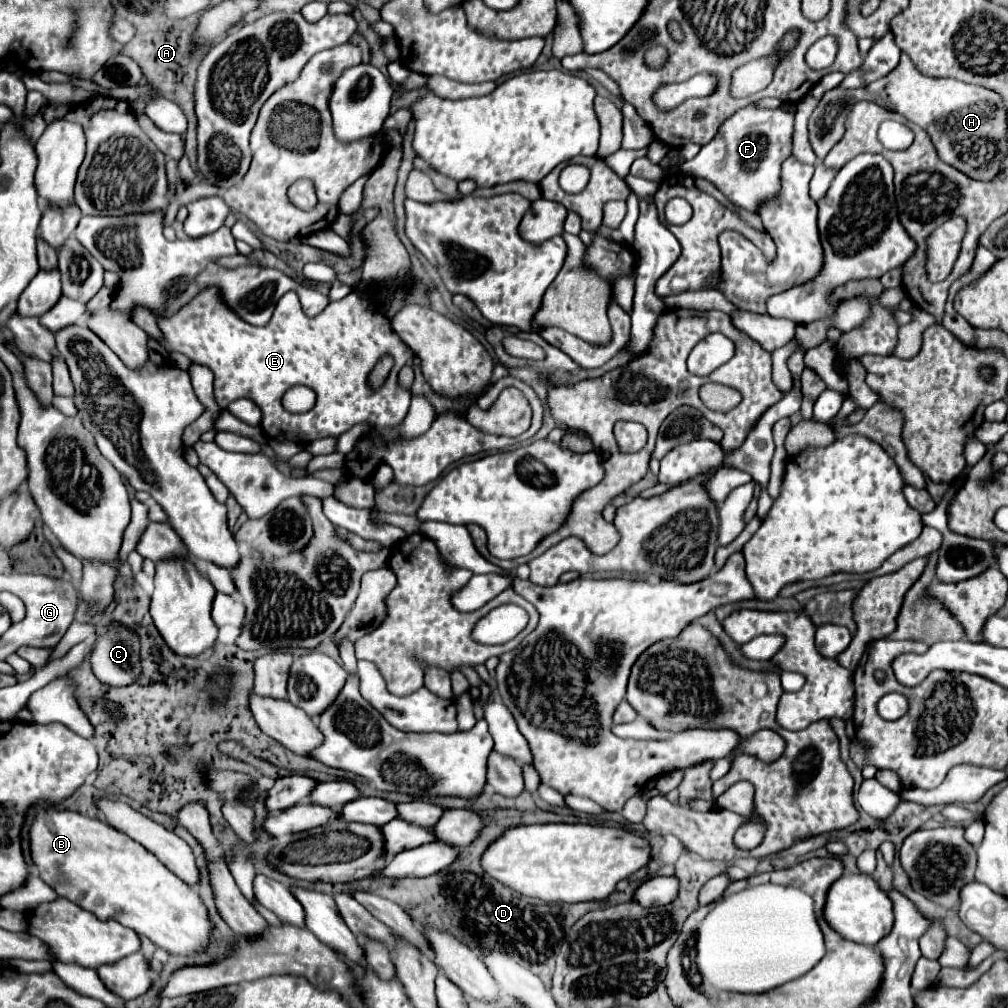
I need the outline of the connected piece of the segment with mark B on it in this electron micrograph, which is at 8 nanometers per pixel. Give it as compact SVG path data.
M41 809L31 825L31 857L39 871L39 877L51 885L59 897L65 897L83 909L91 909L99 919L115 917L121 925L137 931L139 935L147 935L157 947L169 951L171 955L195 955L211 945L213 937L213 921L199 893L181 881L175 873L171 873L149 849L141 843L133 841L125 833L107 825L105 821L85 817L75 811L57 811L57 809Z

